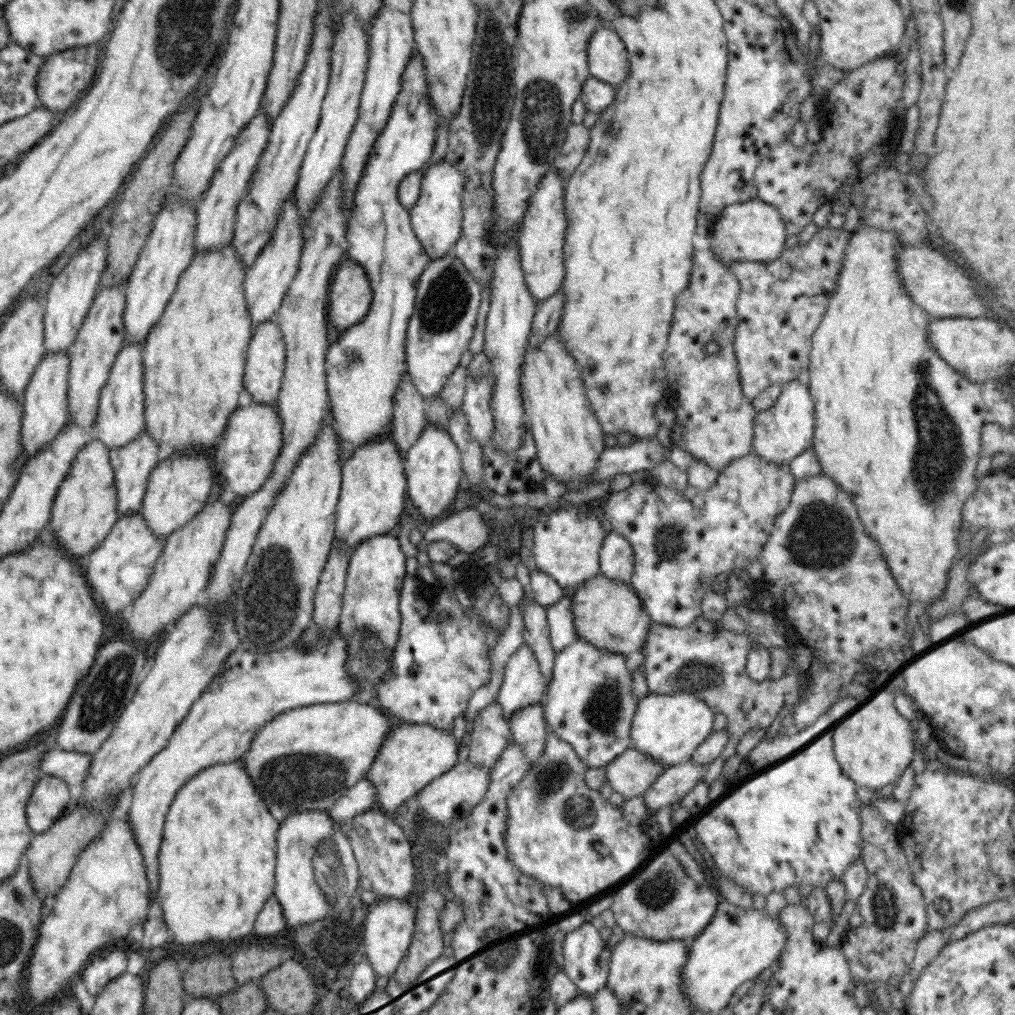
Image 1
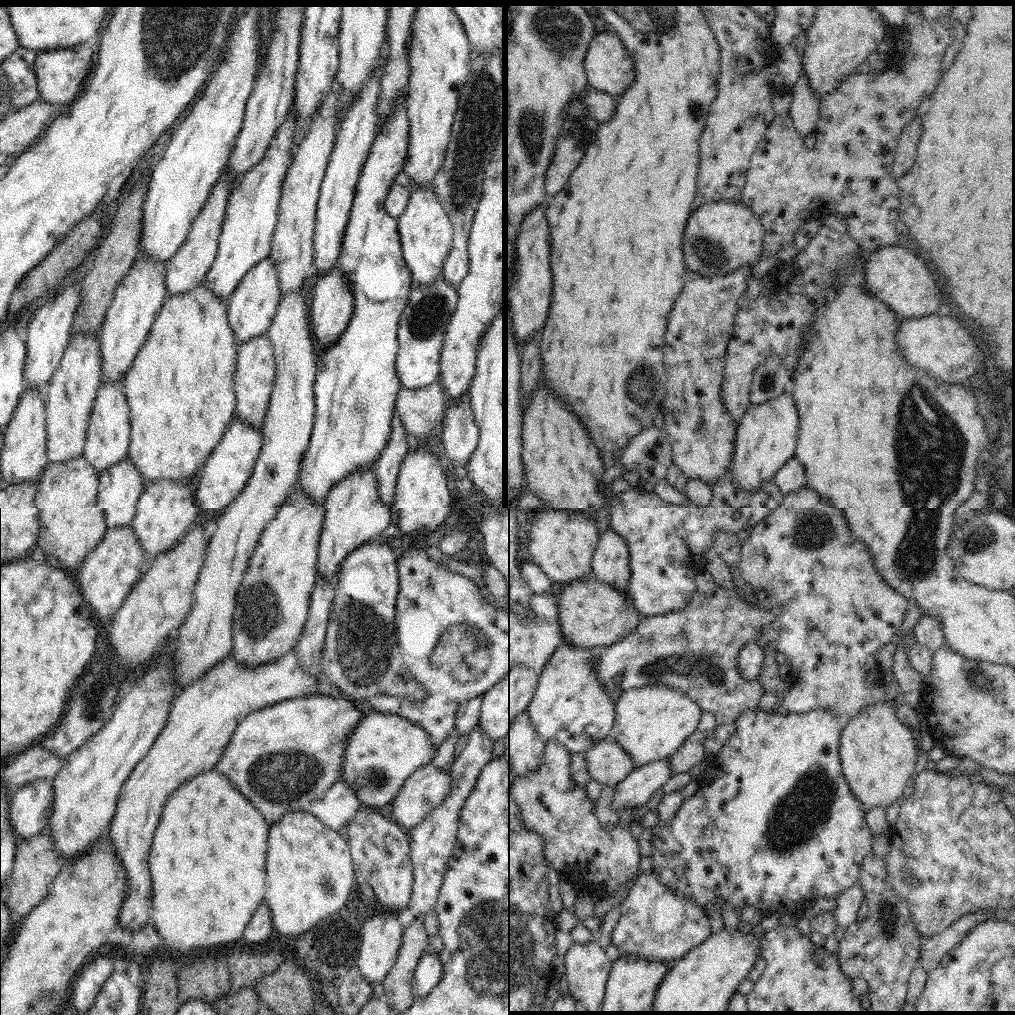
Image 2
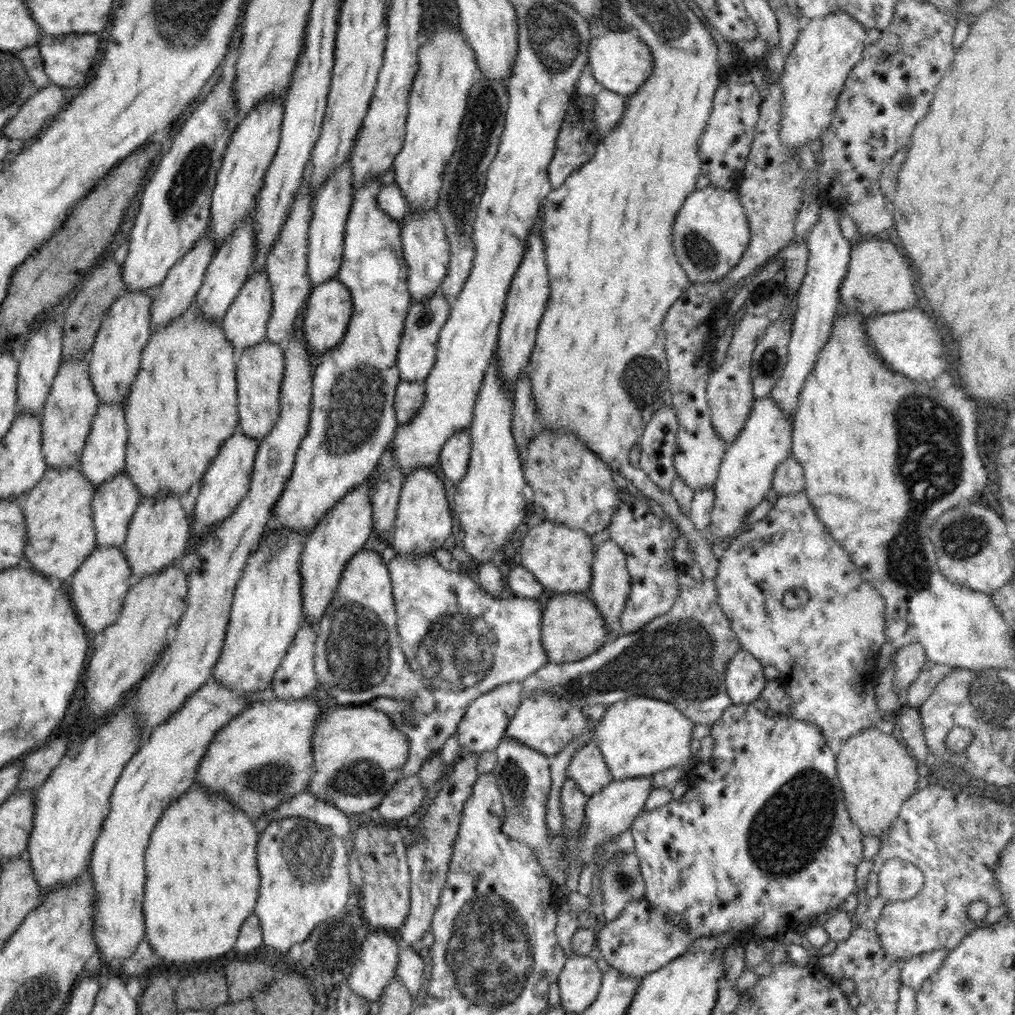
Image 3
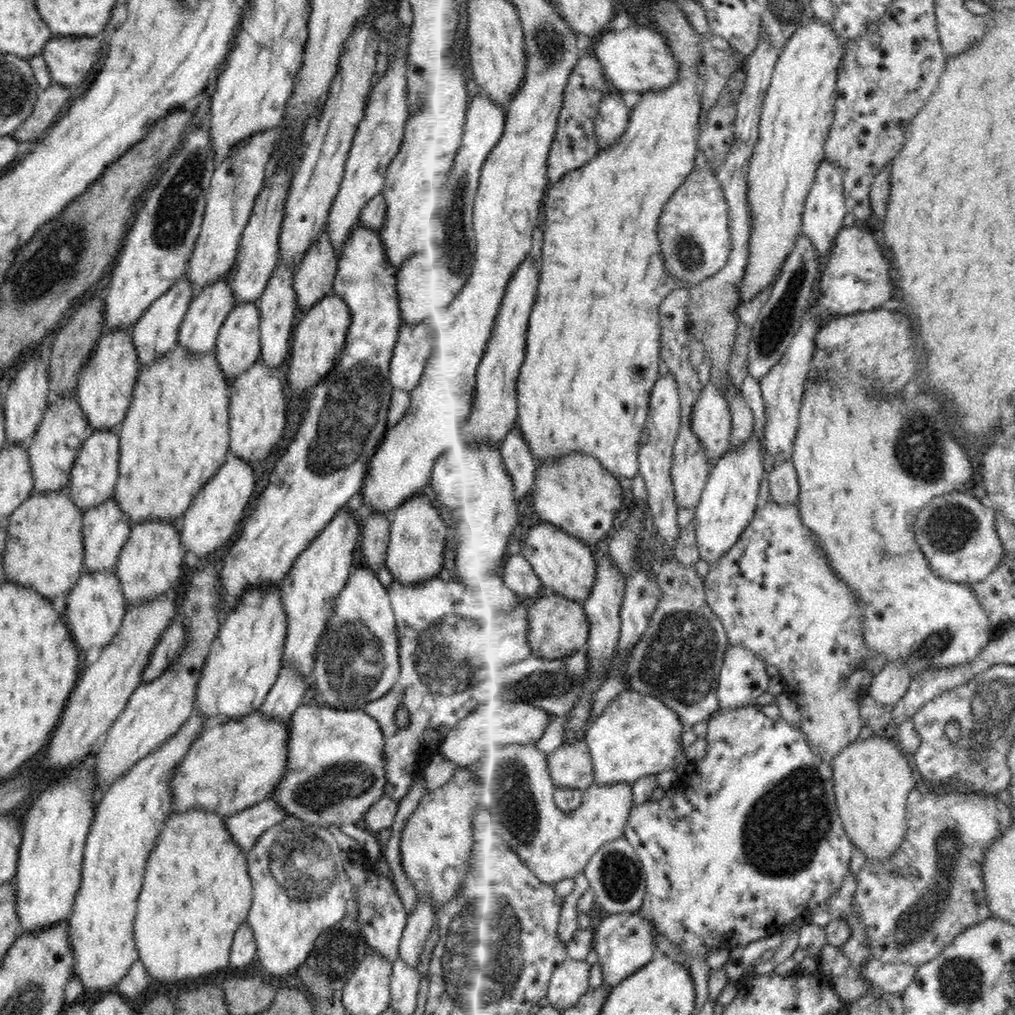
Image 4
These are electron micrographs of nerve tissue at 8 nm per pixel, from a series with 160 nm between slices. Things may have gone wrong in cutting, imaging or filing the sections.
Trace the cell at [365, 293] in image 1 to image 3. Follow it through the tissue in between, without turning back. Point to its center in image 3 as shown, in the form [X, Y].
[329, 307]

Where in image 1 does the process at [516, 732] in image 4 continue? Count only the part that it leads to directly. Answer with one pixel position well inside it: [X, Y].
[590, 704]

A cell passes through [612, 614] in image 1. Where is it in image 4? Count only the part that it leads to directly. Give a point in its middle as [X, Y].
[558, 628]

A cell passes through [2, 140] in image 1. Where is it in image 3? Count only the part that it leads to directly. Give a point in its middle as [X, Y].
[46, 102]

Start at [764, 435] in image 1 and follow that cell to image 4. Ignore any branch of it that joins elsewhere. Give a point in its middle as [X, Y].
[732, 497]

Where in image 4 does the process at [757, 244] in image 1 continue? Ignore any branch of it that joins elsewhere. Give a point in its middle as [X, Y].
[694, 231]

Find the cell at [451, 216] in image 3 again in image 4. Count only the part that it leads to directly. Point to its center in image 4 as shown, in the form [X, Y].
[485, 121]

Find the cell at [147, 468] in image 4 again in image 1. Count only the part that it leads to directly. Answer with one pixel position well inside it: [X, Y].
[195, 359]

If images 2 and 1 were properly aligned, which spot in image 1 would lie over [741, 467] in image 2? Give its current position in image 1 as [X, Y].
[747, 466]

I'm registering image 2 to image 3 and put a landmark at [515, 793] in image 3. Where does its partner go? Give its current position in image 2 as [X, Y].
[517, 788]

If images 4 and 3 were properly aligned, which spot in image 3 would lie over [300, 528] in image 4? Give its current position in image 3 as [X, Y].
[300, 522]

